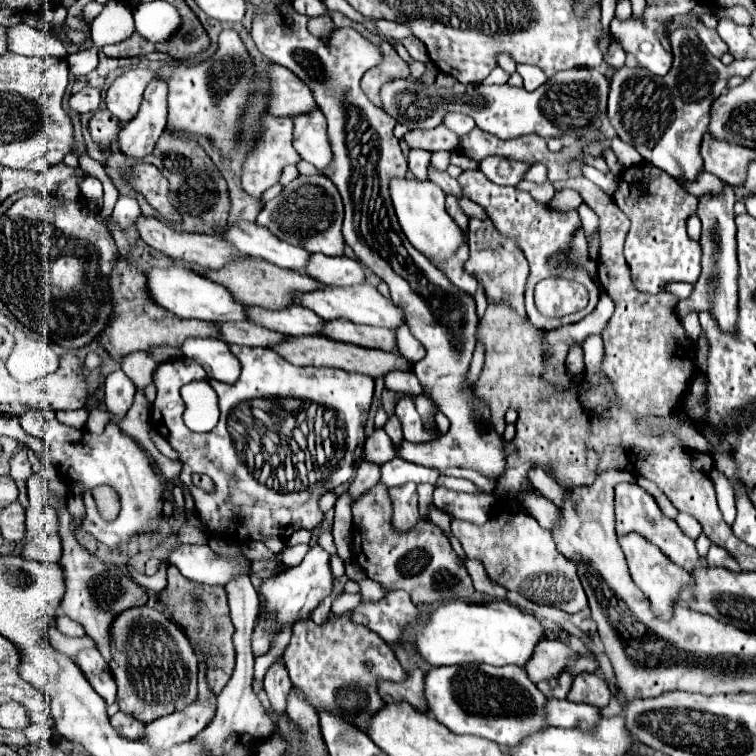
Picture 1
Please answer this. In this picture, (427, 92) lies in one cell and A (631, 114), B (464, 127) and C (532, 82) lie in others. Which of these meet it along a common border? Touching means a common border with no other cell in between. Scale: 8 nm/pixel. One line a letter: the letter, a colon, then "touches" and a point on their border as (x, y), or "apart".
A: touches (608, 96)
B: touches (462, 114)
C: touches (535, 89)

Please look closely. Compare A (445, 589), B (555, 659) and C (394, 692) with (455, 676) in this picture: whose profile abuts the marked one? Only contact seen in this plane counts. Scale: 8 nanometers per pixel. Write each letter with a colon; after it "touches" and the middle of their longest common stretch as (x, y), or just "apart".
A: apart
B: touches (528, 677)
C: touches (424, 692)

